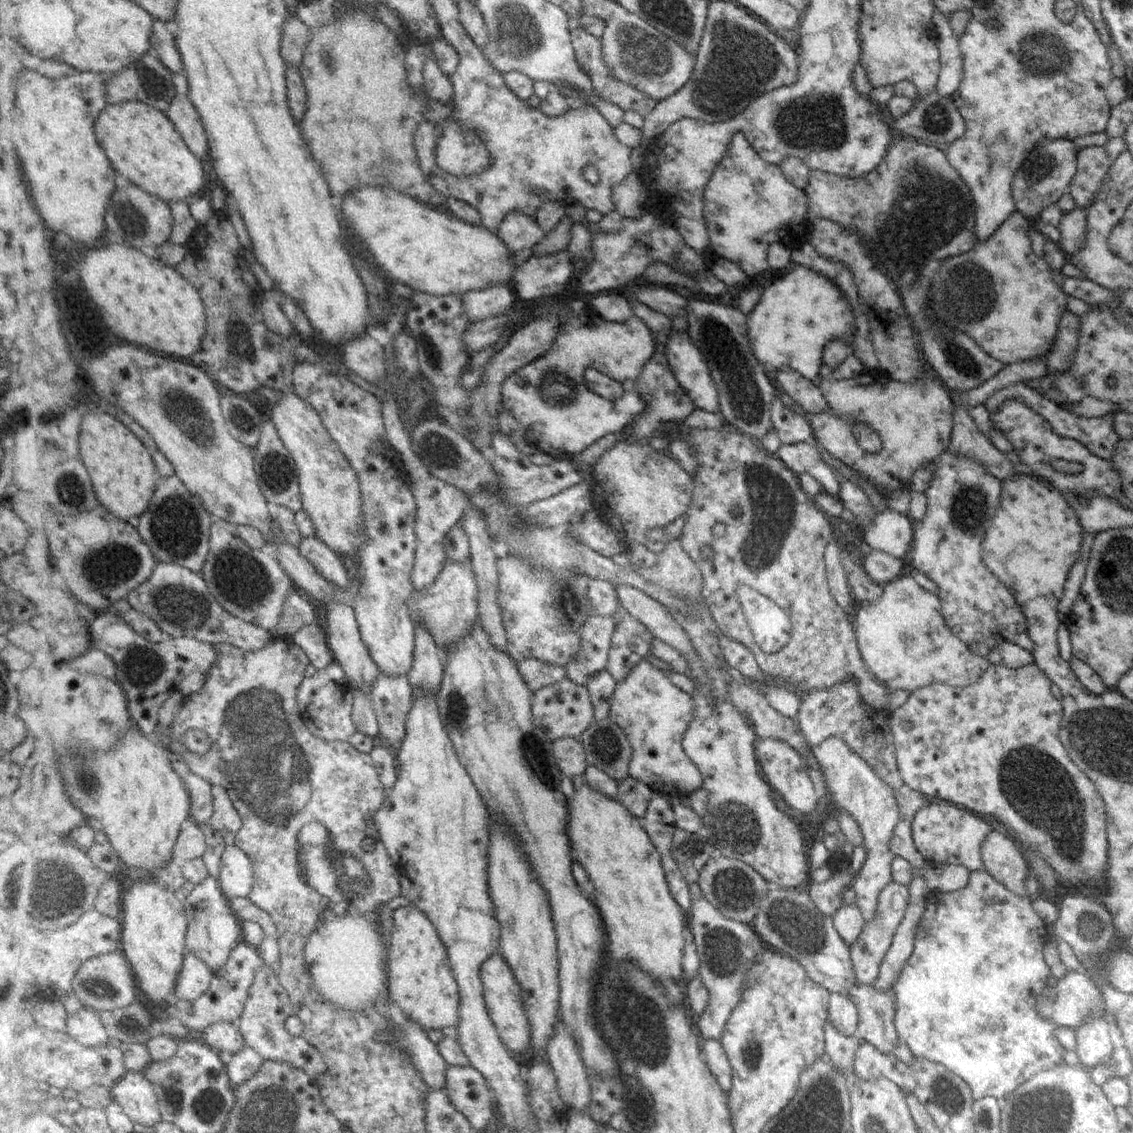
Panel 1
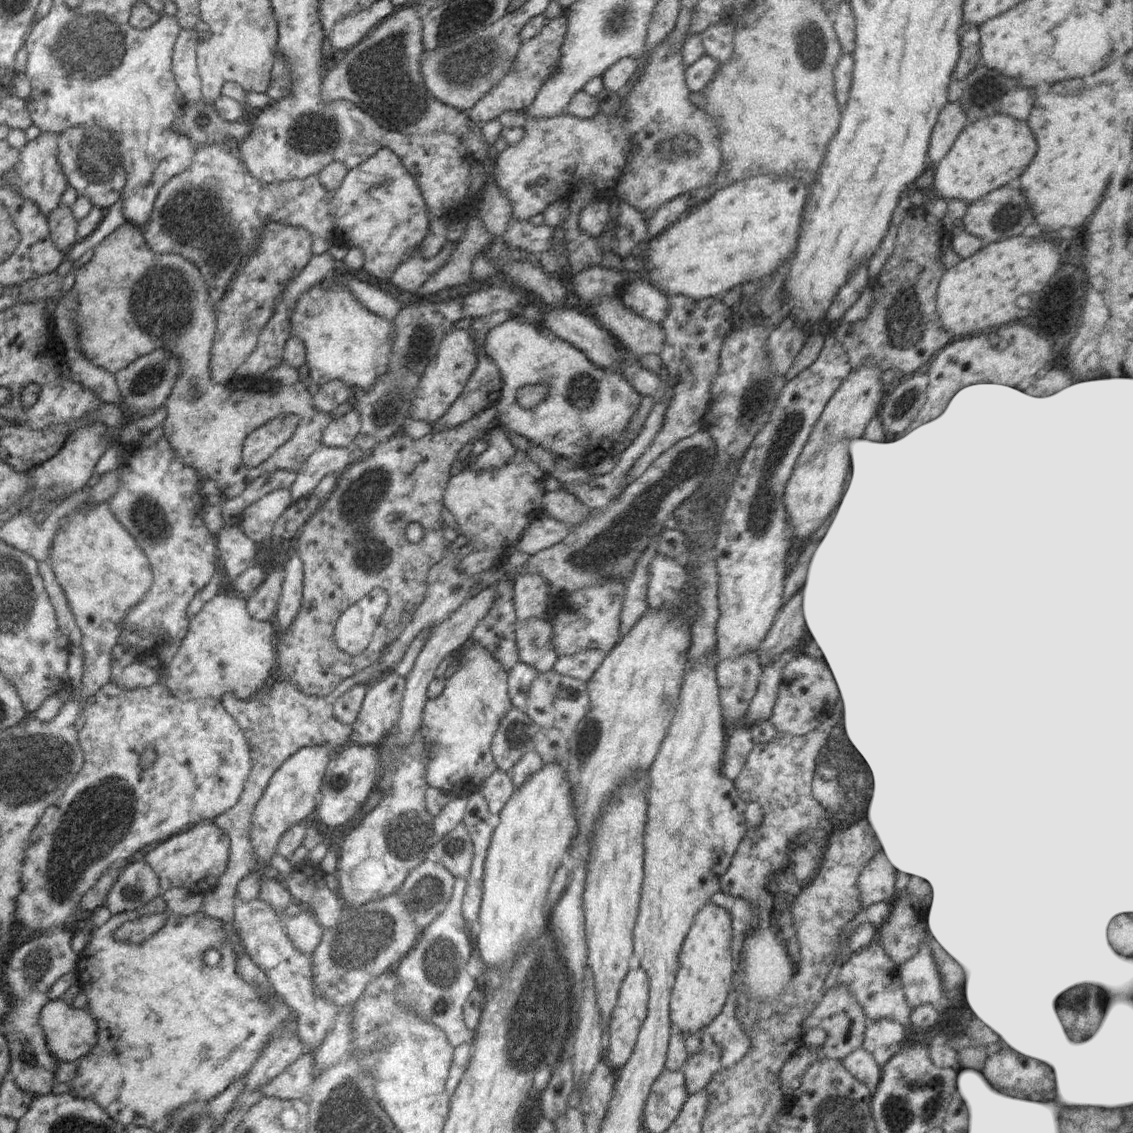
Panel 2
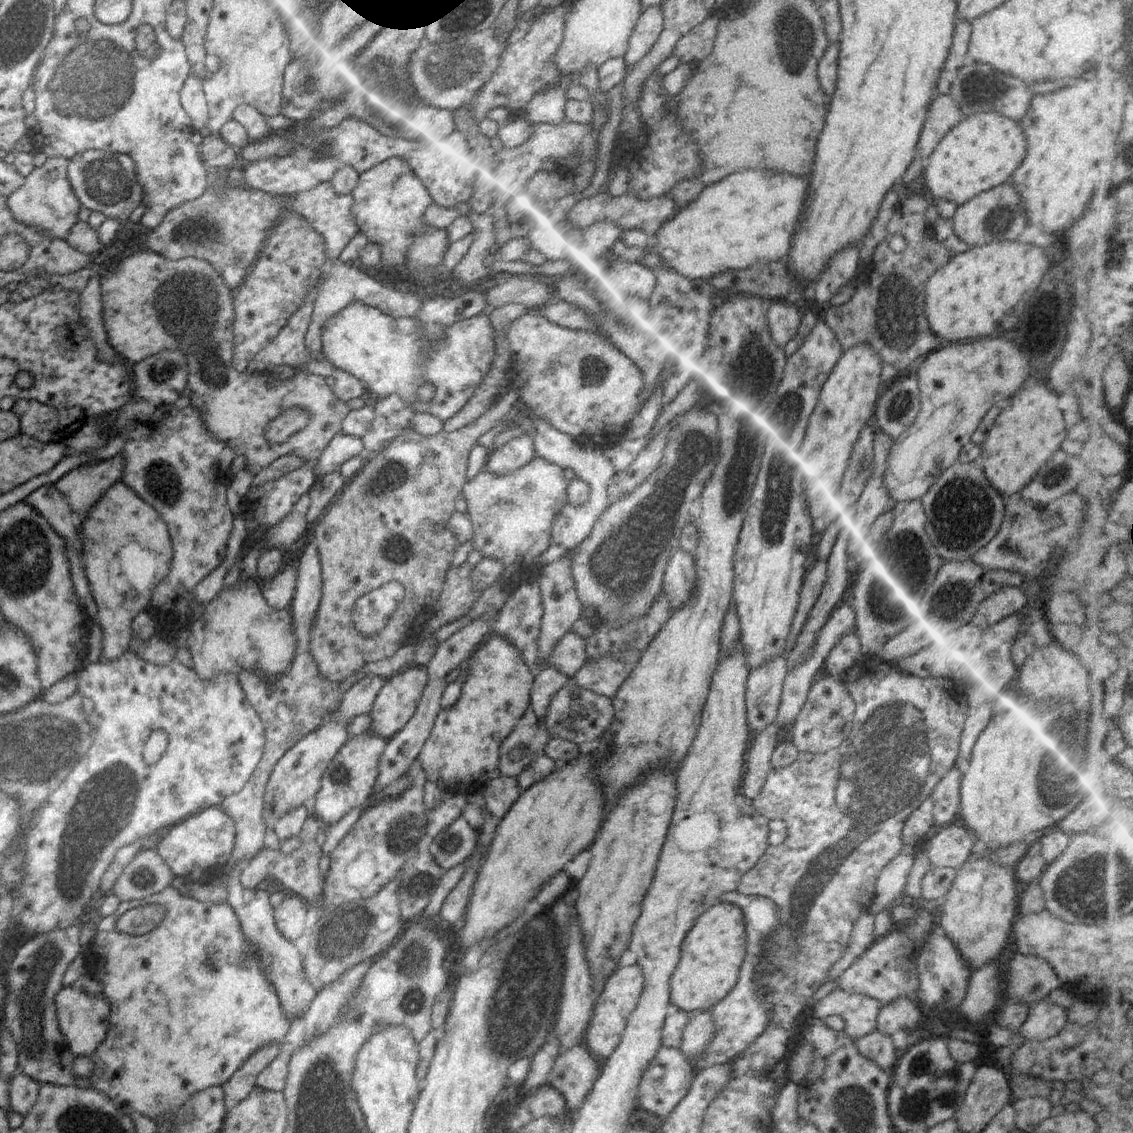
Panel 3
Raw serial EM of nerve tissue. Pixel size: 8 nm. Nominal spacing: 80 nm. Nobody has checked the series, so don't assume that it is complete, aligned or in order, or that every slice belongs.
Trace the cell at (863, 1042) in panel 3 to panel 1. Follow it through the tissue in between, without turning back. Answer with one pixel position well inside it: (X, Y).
(246, 1063)

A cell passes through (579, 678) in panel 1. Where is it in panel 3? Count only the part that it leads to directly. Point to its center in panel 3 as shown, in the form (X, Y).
(569, 655)

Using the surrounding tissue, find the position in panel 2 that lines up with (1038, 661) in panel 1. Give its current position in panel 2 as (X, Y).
(101, 687)

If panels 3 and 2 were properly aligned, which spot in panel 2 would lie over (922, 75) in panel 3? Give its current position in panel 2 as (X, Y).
(938, 73)

